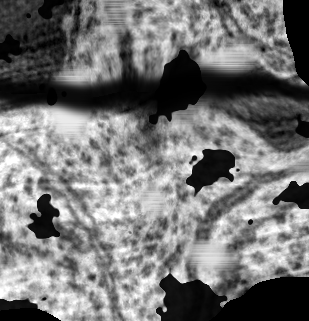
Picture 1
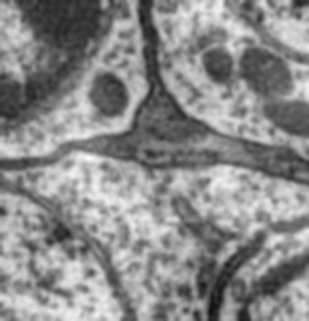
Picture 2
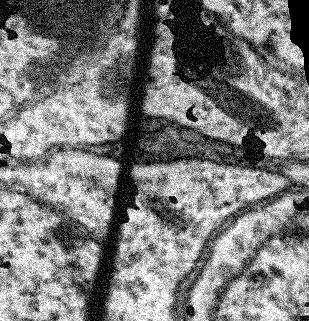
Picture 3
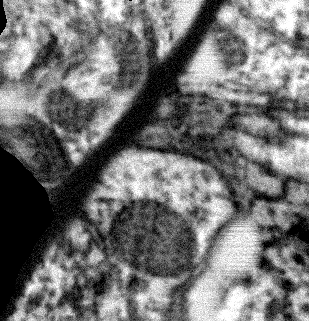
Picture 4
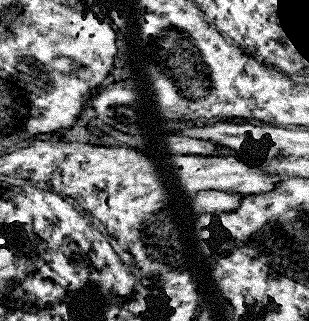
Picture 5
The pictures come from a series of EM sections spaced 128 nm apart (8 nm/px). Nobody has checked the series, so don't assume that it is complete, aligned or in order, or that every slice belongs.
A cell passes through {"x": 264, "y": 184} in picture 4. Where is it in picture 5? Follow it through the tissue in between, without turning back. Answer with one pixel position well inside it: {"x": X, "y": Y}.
{"x": 209, "y": 202}

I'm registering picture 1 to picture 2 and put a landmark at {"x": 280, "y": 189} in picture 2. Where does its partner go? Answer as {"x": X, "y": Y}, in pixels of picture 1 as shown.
{"x": 264, "y": 136}

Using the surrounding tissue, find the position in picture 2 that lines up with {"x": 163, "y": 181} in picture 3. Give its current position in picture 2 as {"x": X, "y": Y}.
{"x": 192, "y": 182}

